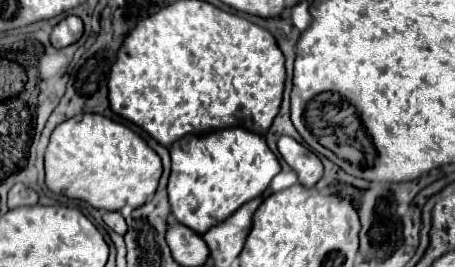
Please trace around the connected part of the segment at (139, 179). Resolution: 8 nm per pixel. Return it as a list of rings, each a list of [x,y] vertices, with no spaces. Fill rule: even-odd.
[[[83,113],[63,121],[51,133],[45,151],[45,183],[51,191],[83,199],[95,209],[119,211],[125,205],[141,207],[157,189],[163,173],[161,157],[129,127],[97,113]]]

